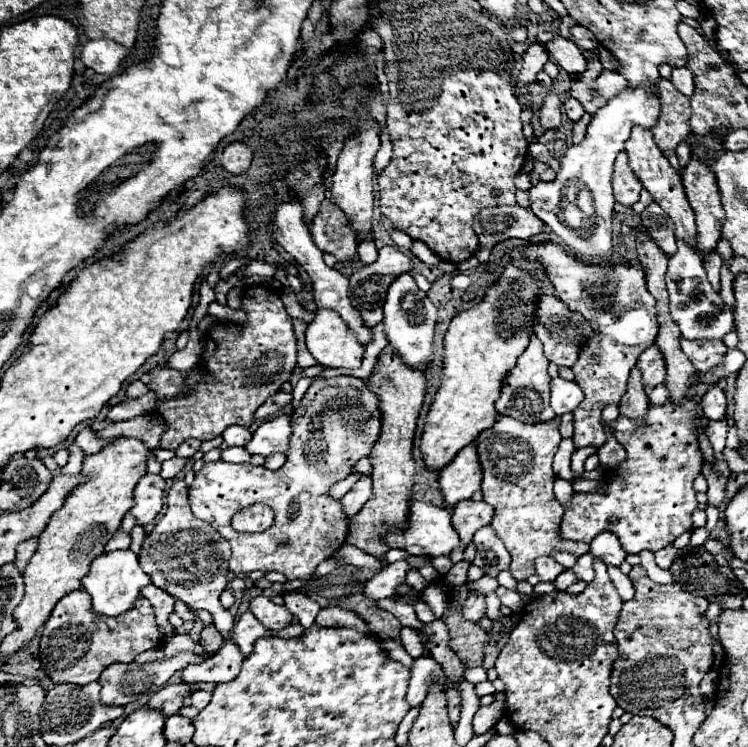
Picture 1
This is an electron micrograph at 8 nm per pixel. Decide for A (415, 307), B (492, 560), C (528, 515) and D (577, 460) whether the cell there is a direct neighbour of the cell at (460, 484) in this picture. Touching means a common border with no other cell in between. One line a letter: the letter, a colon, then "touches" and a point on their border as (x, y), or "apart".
A: apart
B: apart
C: touches (479, 463)
D: apart

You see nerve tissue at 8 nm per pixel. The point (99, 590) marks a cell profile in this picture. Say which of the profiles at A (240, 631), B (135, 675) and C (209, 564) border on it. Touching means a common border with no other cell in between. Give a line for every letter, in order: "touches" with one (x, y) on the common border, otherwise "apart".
A: apart
B: apart
C: touches (144, 570)

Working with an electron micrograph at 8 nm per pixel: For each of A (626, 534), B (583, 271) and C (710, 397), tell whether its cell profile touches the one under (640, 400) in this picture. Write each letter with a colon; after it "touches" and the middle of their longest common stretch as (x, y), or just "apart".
A: touches (634, 419)
B: touches (626, 385)
C: apart

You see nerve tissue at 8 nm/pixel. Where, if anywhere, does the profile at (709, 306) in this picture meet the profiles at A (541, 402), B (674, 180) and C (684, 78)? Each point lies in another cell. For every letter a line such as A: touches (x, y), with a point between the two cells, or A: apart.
A: apart
B: touches (686, 244)
C: apart

